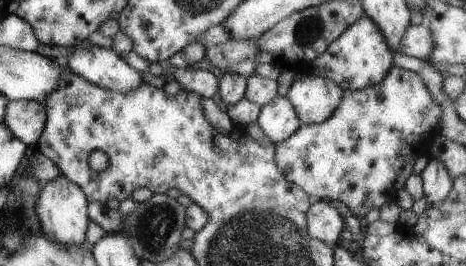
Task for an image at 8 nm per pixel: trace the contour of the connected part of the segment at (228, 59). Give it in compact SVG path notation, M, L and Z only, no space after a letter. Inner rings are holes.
M229 38L225 43L206 48L205 58L220 73L251 75L256 67L253 63L253 57L259 51L255 41L257 41L257 38L245 39L245 41Z

